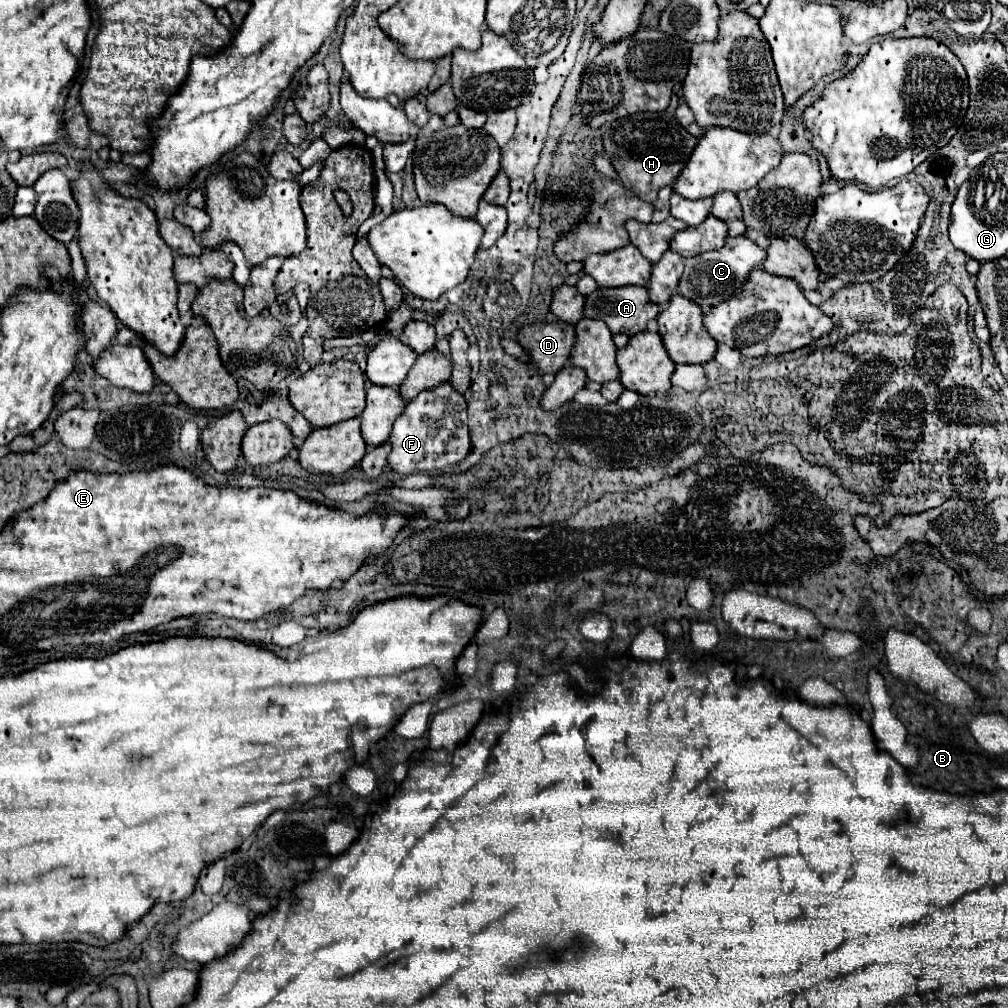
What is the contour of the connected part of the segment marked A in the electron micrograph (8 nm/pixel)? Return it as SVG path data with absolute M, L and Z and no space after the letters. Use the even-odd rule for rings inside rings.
M623 286L623 288L597 288L585 296L585 316L603 320L613 334L633 336L647 328L647 322L653 320L659 312L659 306L653 304L643 286Z

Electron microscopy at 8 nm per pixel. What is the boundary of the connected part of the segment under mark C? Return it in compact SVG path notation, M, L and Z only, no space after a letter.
M743 236L727 238L721 250L709 250L685 260L685 270L679 278L677 292L695 302L705 312L711 308L711 304L719 304L721 300L733 296L733 292L737 292L737 288L741 288L745 282L745 276L749 276L753 268L761 268L761 260L765 260L765 250L759 248L753 240Z

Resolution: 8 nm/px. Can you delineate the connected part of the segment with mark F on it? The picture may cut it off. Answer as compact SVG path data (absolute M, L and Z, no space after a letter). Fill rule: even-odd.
M449 382L419 392L405 410L397 416L391 436L391 452L387 456L387 468L397 474L433 472L443 470L451 464L459 464L469 454L469 432L467 432L467 404L465 398L453 390Z

